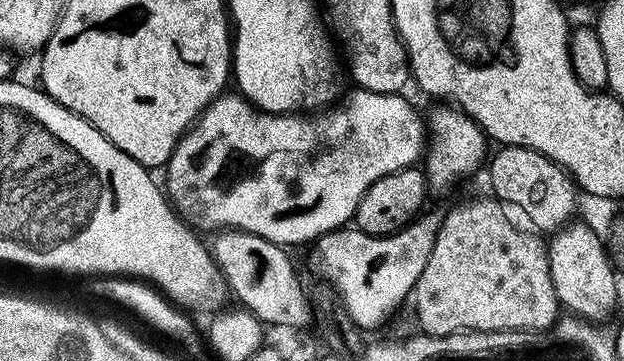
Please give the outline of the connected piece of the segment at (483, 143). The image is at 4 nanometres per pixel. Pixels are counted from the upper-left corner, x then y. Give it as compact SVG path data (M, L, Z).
M435 105L425 119L429 138L425 143L425 183L435 191L447 191L454 183L467 179L488 158L489 140L482 129L454 105Z

